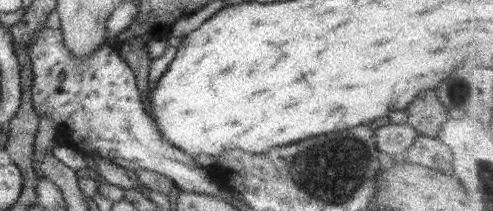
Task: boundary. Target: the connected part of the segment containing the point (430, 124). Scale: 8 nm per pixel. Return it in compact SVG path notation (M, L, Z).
M419 91L404 109L407 114L406 124L420 136L434 137L439 127L448 120L450 112L440 105L434 91Z

